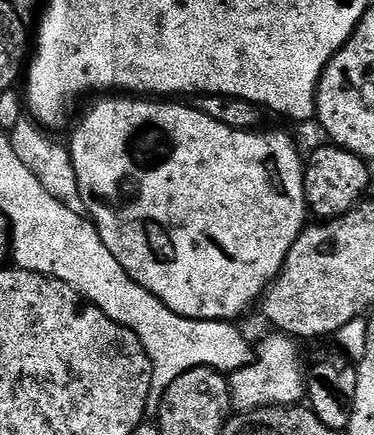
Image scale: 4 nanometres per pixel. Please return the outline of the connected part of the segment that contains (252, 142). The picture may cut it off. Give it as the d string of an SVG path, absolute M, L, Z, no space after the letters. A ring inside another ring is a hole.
M108 94L100 100L80 121L72 132L70 143L74 171L78 178L79 193L86 204L87 217L96 225L102 242L106 242L106 250L118 258L118 262L150 294L157 296L174 314L191 320L227 320L239 321L239 316L259 301L268 291L268 285L275 280L284 268L290 246L300 236L309 219L306 190L304 189L305 161L300 160L300 152L296 144L284 132L260 132L249 130L243 132L230 126L222 126L222 122L214 122L214 118L206 118L194 106L184 102L165 102L160 98L137 98L132 94Z

